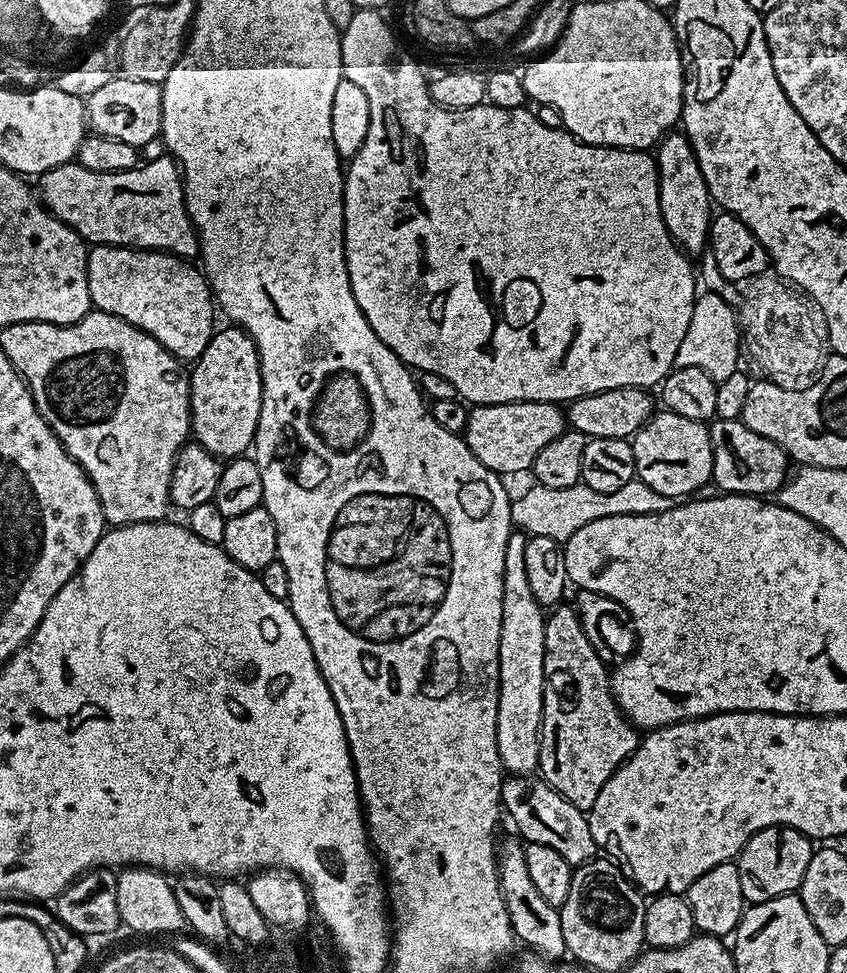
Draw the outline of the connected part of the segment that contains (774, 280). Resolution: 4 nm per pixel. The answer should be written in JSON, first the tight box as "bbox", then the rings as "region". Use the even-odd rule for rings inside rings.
{"bbox":[738,274,830,388],"region":[[[765,274],[746,278],[740,285],[740,303],[738,314],[742,323],[742,336],[746,350],[764,367],[763,375],[783,388],[805,388],[819,376],[824,368],[824,361],[830,355],[828,347],[828,325],[822,310],[815,302],[783,281],[775,274]]]}

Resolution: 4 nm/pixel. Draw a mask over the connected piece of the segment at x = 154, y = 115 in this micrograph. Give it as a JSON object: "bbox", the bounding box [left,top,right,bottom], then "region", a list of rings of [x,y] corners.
{"bbox":[86,74,162,150],"region":[[[117,74],[106,86],[94,90],[86,97],[88,128],[106,138],[118,138],[130,142],[139,150],[150,142],[150,138],[160,135],[162,126],[162,87],[154,82],[134,82],[134,78]]]}

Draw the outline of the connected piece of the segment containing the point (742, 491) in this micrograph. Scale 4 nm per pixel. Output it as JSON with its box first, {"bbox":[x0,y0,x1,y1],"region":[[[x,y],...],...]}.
{"bbox":[708,419,790,498],"region":[[[713,419],[708,424],[708,433],[712,451],[711,483],[717,484],[721,493],[761,498],[767,497],[767,492],[779,493],[790,475],[790,461],[782,446],[770,442],[770,438],[762,438],[762,434],[754,434],[741,419]]]}

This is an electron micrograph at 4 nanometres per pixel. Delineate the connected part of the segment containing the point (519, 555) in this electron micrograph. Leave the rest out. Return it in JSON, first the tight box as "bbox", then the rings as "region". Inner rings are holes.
{"bbox":[498,530,545,776],"region":[[[514,530],[506,542],[506,566],[502,574],[502,630],[500,631],[500,693],[498,694],[498,754],[505,773],[526,776],[537,771],[540,762],[540,723],[544,705],[544,622],[545,609],[530,591],[526,578],[525,533]]]}

